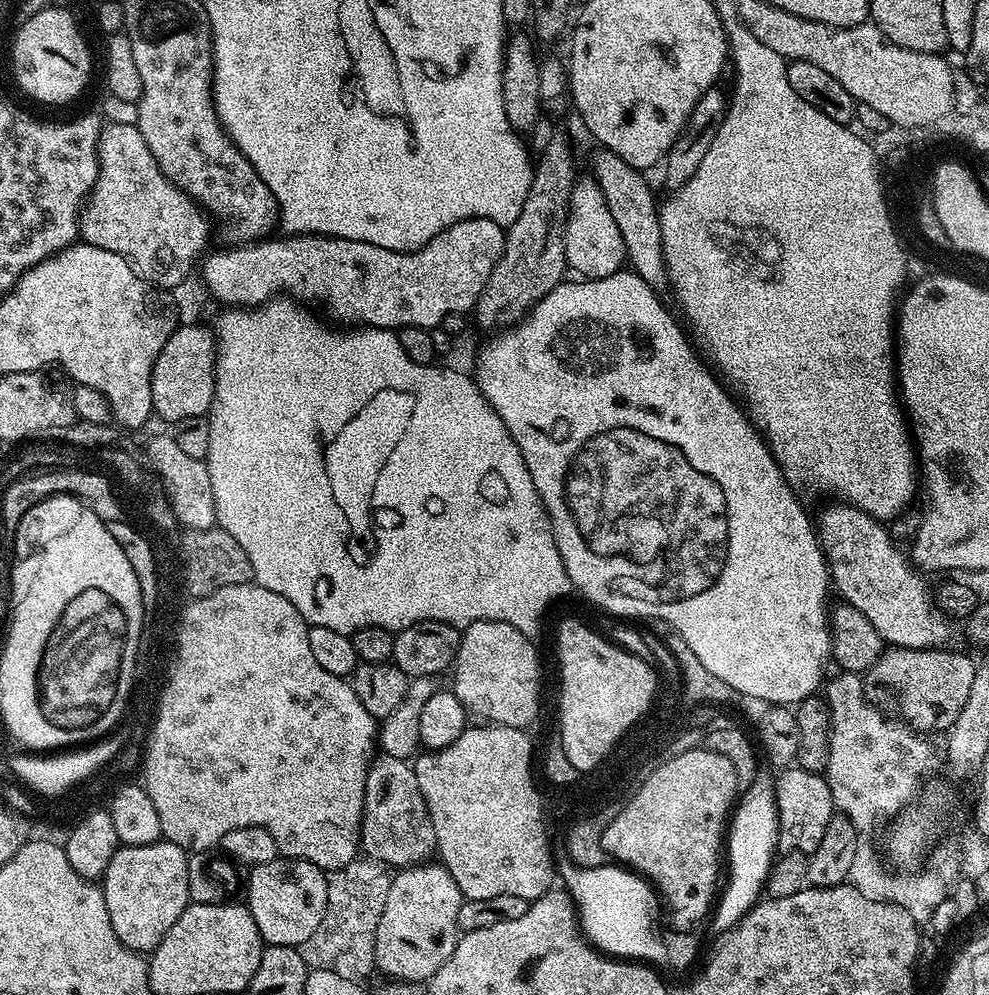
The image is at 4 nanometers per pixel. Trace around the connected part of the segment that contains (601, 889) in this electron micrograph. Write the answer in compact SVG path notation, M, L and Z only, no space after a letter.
M567 856L556 864L557 875L564 880L565 891L576 904L577 917L585 937L607 955L628 960L641 960L660 966L666 962L665 944L660 937L658 916L658 896L655 889L637 873L616 864L602 867L580 867Z

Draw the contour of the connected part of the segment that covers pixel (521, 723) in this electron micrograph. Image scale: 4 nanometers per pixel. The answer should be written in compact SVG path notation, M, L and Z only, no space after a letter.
M479 620L467 625L460 637L460 649L456 652L454 671L451 673L451 691L462 702L469 717L478 719L485 725L501 724L511 728L527 729L540 712L540 656L529 637L514 630L512 624L497 620Z

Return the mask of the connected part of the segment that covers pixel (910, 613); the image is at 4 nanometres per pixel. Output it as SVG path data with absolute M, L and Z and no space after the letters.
M832 502L832 503L836 503L836 504L828 504L820 512L820 524L819 524L819 520L818 520L818 535L820 537L820 547L823 548L823 550L824 550L824 559L827 560L827 562L828 562L828 574L830 577L830 584L831 584L831 587L833 589L835 589L835 591L836 591L836 588L838 591L840 591L839 599L841 601L843 601L843 603L845 603L845 604L849 604L850 606L854 606L854 610L858 610L862 614L866 614L866 622L870 622L870 626L874 626L874 630L878 630L878 634L884 640L885 645L888 645L888 646L891 646L894 648L943 648L943 647L945 647L945 645L947 645L949 643L947 640L950 639L952 636L952 624L951 623L953 623L953 621L951 619L949 619L949 617L947 615L945 615L945 613L942 611L941 605L939 603L938 603L938 605L936 605L937 597L934 595L934 592L933 592L934 597L932 597L932 592L930 589L928 589L927 582L924 581L922 577L920 577L920 575L922 575L921 569L919 567L917 567L917 565L915 563L913 563L913 561L910 559L909 553L907 551L905 551L905 549L903 552L903 550L900 549L899 546L896 545L894 541L892 541L891 534L888 533L886 529L884 529L887 527L885 527L885 525L883 523L881 523L881 521L876 520L873 516L871 516L870 514L866 514L862 510L858 510L852 504L846 504L843 502Z

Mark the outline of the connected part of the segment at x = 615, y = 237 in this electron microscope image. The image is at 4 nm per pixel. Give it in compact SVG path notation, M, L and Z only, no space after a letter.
M577 179L576 185L572 188L572 203L568 213L568 230L564 233L564 249L568 255L571 271L576 271L573 273L590 280L597 280L621 271L626 264L626 253L622 242L622 234L618 230L618 225L614 223L613 215L610 214L610 206L606 206L599 184L596 183L595 179L587 179Z

